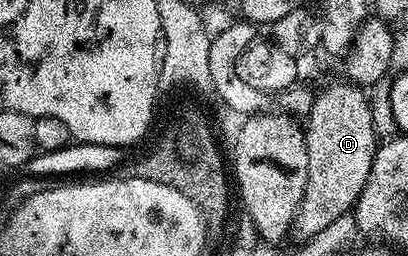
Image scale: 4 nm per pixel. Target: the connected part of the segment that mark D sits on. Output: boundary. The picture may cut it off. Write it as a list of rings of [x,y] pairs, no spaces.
[[[342,80],[325,86],[314,93],[313,103],[307,115],[303,129],[307,148],[307,182],[303,192],[302,203],[294,216],[292,233],[298,234],[301,240],[314,238],[327,224],[331,224],[343,214],[350,213],[356,205],[357,198],[362,194],[363,185],[370,175],[371,164],[374,162],[374,152],[379,145],[373,122],[373,111],[370,99],[358,85]]]

